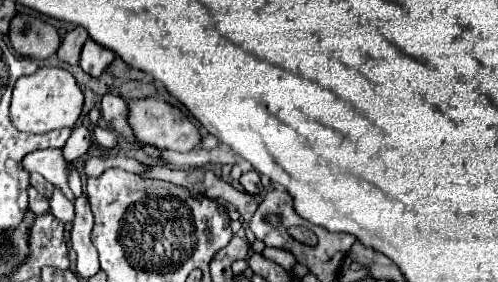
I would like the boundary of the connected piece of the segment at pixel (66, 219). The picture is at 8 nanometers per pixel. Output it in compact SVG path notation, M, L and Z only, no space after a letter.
M55 189L53 191L53 197L49 199L49 203L51 203L51 213L61 221L61 223L71 223L73 221L73 205L71 205L71 201L67 201L63 195L61 195L61 191L59 189Z

